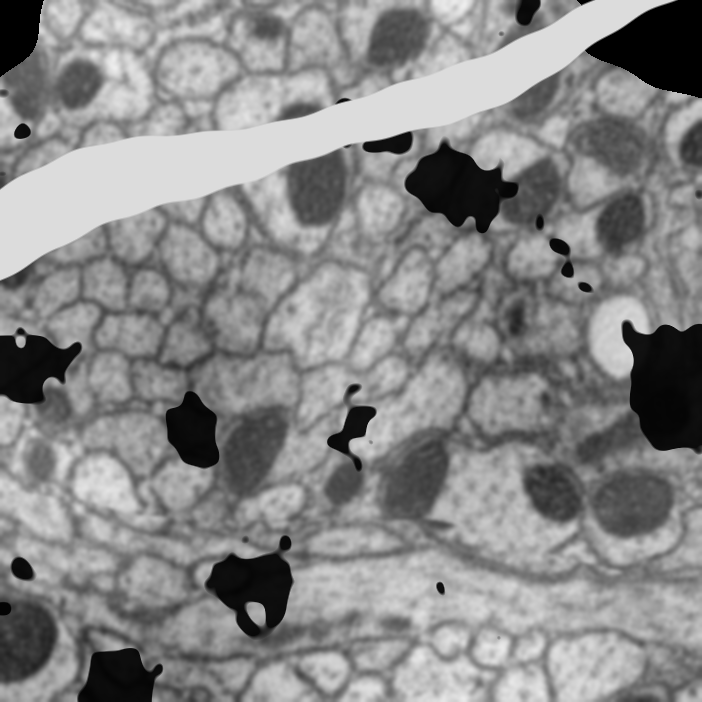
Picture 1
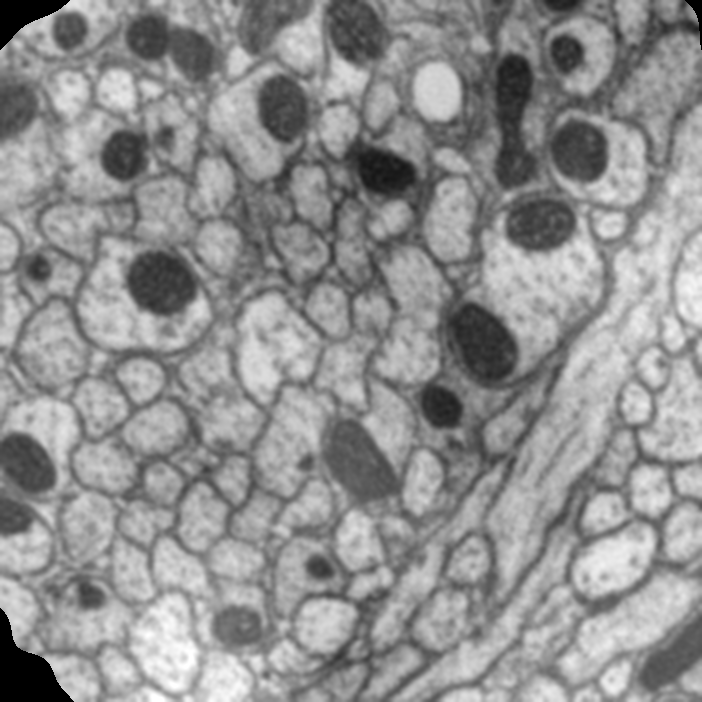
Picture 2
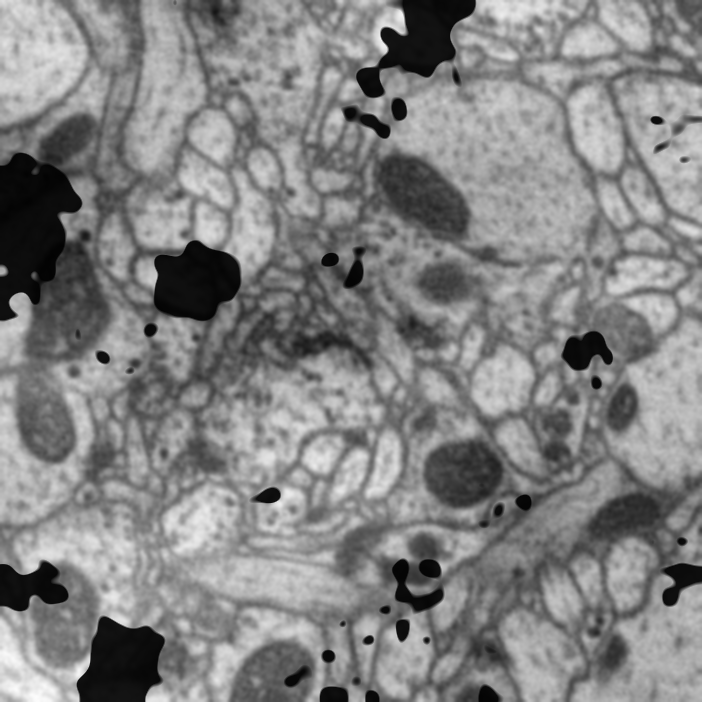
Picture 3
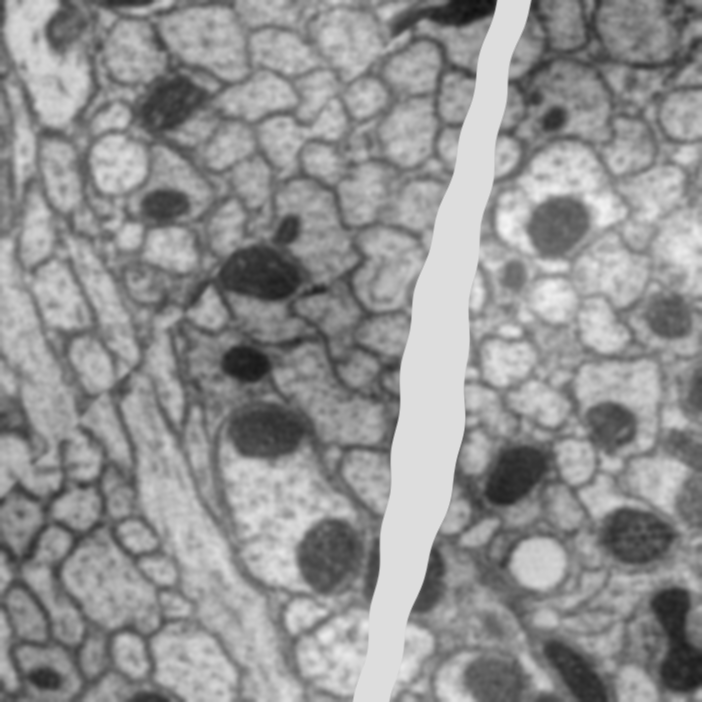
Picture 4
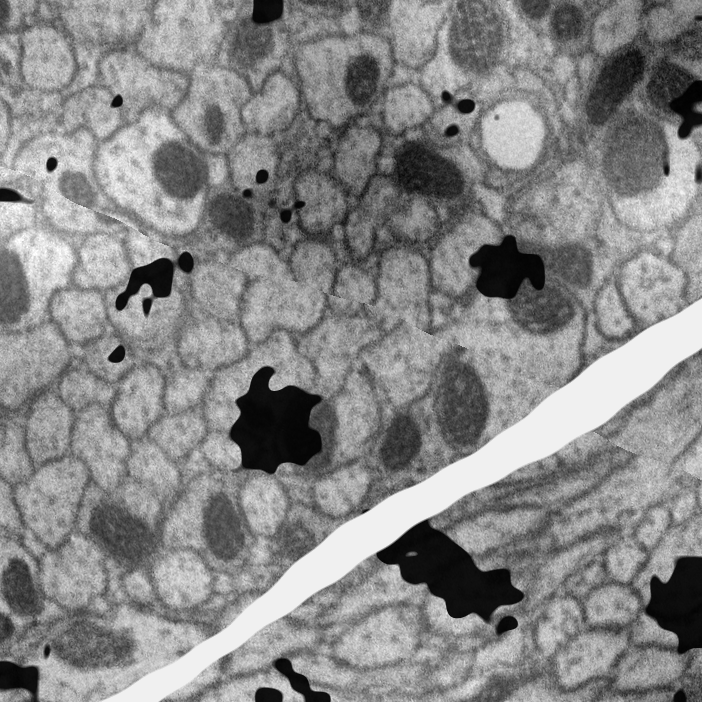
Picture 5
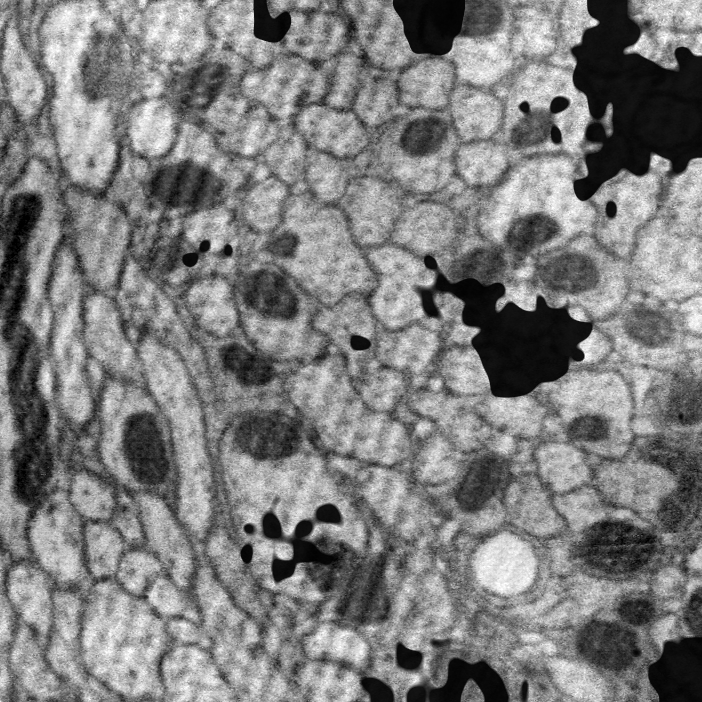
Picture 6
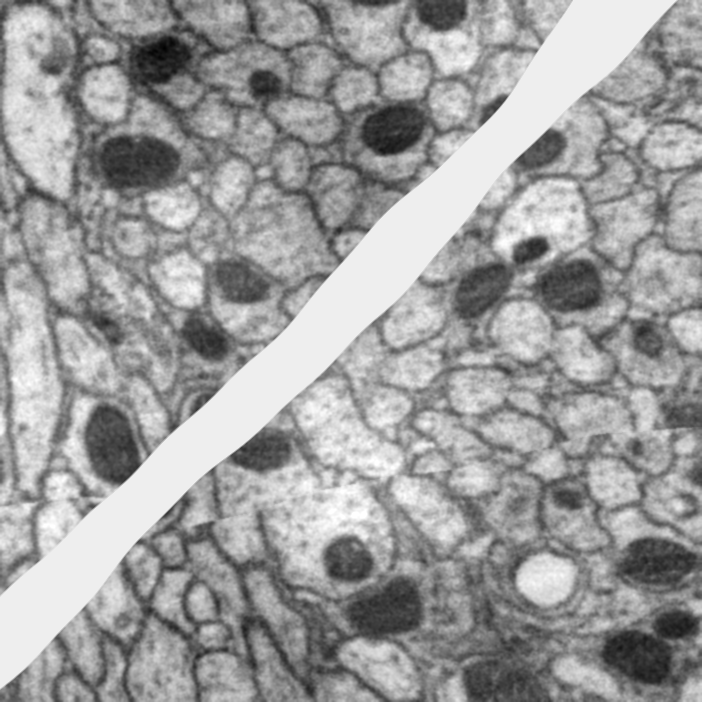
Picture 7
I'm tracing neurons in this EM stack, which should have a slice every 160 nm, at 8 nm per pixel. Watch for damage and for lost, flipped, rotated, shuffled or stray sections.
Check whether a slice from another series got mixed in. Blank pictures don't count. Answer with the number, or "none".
3

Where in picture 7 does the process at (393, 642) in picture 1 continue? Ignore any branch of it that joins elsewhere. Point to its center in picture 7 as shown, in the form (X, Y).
(174, 548)

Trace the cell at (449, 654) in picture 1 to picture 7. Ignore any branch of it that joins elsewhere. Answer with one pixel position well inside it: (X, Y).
(169, 599)

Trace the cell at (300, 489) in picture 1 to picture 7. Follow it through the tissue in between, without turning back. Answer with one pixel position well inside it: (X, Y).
(181, 278)

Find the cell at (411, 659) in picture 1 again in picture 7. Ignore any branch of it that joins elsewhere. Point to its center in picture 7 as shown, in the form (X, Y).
(161, 672)

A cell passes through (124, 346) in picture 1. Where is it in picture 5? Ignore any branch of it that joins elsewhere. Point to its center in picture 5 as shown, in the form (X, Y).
(140, 392)

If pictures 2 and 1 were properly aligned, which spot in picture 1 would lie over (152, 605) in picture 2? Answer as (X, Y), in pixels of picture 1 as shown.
(31, 320)

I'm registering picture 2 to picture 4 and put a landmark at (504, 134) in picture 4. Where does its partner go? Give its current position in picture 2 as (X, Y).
(112, 376)

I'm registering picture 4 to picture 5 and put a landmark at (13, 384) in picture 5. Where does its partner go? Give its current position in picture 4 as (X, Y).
(336, 22)

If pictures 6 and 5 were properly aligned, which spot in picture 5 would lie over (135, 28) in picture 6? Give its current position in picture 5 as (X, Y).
(73, 609)

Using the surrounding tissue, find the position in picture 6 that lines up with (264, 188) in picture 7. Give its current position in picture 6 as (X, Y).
(300, 201)

